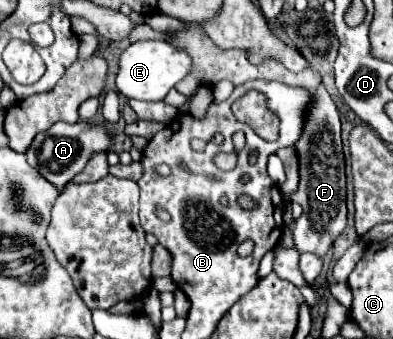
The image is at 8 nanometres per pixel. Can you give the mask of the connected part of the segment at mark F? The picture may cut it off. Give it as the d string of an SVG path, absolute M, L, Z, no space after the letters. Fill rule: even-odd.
M325 87L315 89L315 107L311 107L307 123L303 123L303 137L299 137L293 147L299 155L299 189L293 195L293 201L303 207L303 215L295 221L293 227L295 249L299 253L325 255L347 225L347 177L341 143L341 123L337 107Z

